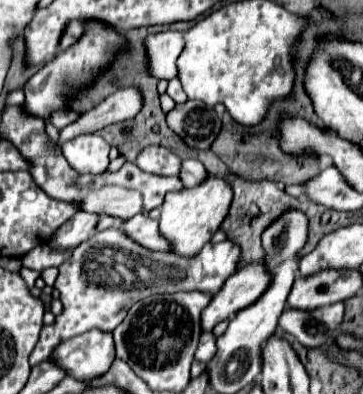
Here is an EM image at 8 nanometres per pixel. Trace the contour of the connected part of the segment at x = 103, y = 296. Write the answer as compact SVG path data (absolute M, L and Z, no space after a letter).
M118 227L94 233L86 243L74 249L70 261L60 265L60 275L56 279L56 289L60 291L60 301L64 303L64 313L56 317L54 325L44 325L40 341L30 355L30 365L38 365L48 359L54 349L76 335L82 335L94 327L102 331L114 331L128 309L144 297L180 291L202 291L208 295L218 293L224 281L234 275L240 267L242 247L238 243L206 243L206 247L196 257L178 257L174 253L150 251L138 247L132 239L126 239Z

